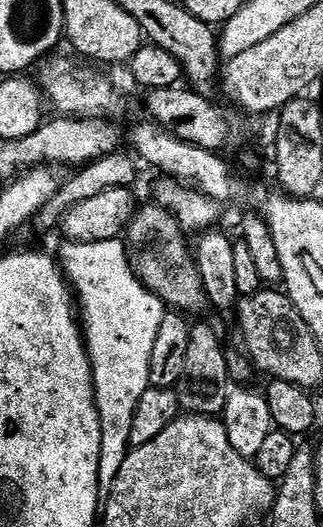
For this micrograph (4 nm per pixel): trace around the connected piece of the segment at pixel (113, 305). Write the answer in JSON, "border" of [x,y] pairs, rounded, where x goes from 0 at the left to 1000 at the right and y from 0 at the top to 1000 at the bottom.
{"border":[[[331,455],[328,459],[211,459],[201,461],[192,514],[229,548],[245,590],[254,594],[254,628],[272,662],[272,679],[285,685],[285,729],[297,734],[297,769],[316,808],[316,861],[310,863],[310,945],[331,953],[353,930],[365,892],[390,877],[409,839],[415,786],[440,748],[461,736],[464,679],[477,672],[477,641],[489,641],[489,619],[514,579],[492,562],[433,533],[415,507],[412,488],[396,488],[384,472],[387,457]]]}

